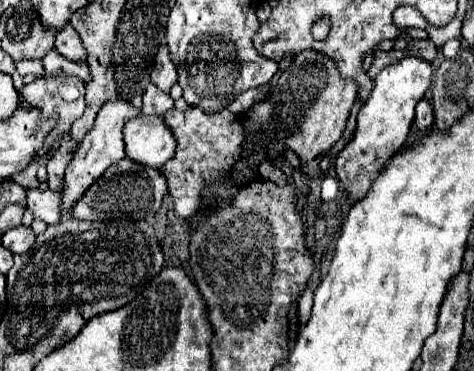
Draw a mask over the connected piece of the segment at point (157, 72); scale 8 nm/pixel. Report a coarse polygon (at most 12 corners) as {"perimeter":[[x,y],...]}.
{"perimeter":[[167,45],[155,57],[151,81],[159,89],[171,89],[177,81],[177,67]]}

